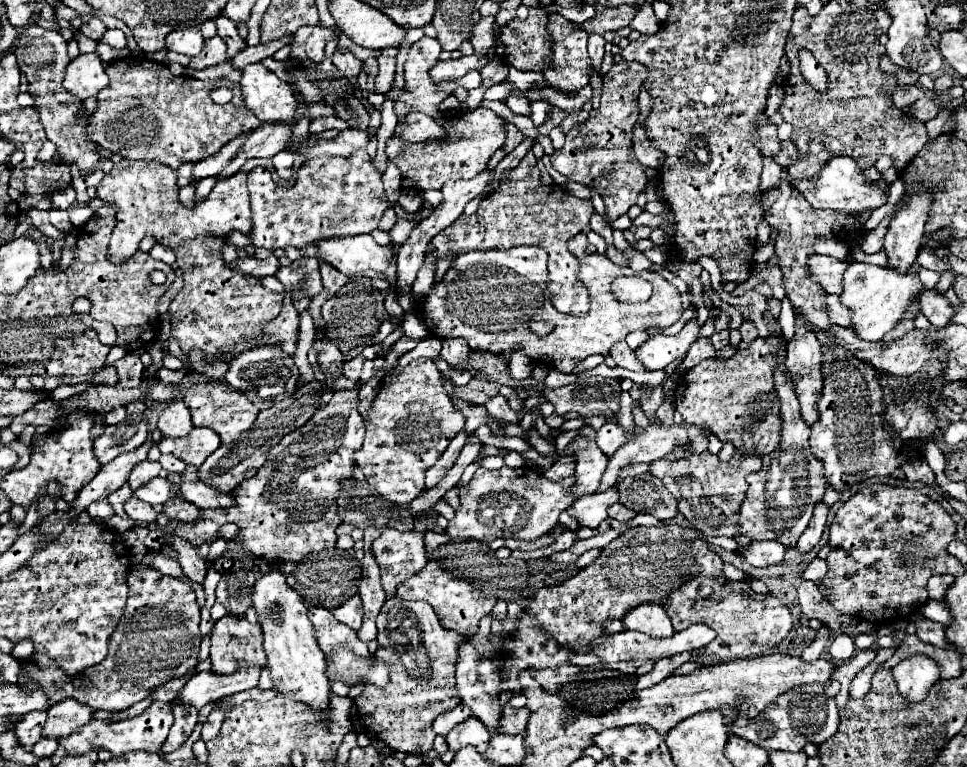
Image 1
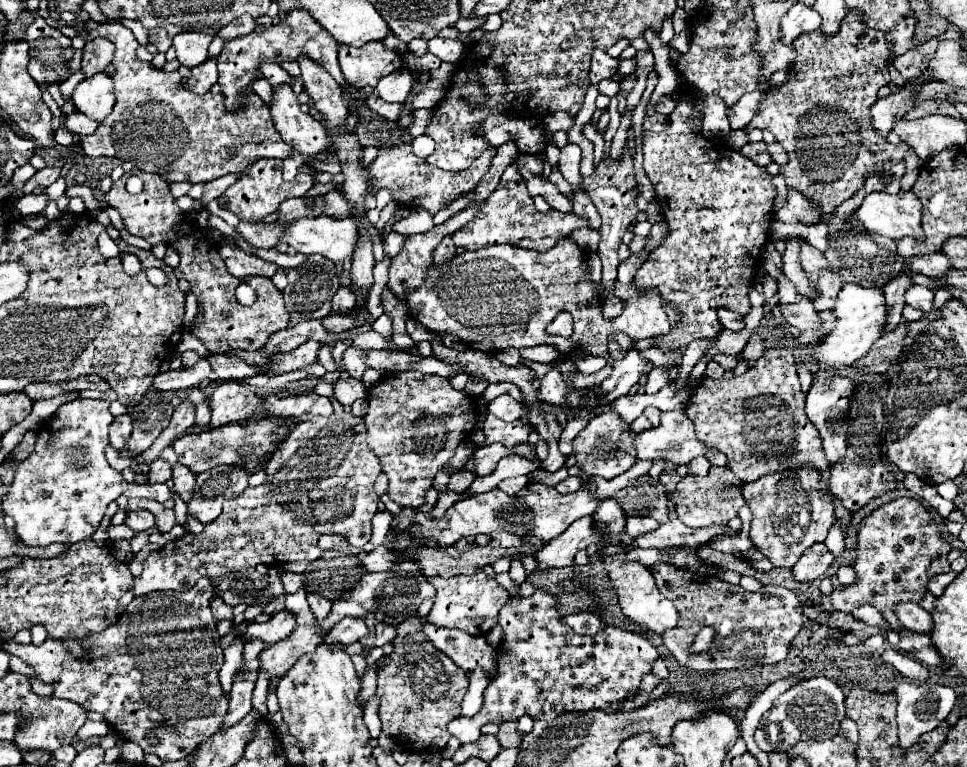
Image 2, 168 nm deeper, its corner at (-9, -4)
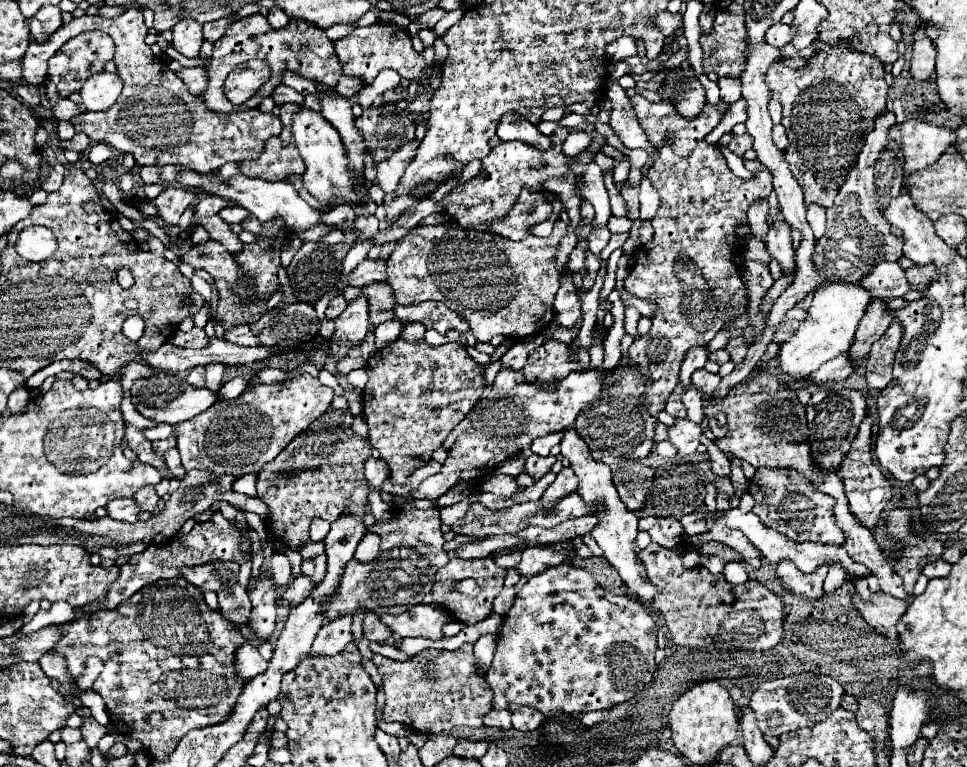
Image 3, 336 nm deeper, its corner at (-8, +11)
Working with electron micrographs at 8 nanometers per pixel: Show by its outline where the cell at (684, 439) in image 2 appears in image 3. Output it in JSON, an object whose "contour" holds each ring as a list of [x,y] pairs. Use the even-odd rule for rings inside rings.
{"contour":[[[677,418],[675,426],[669,428],[669,442],[673,442],[679,448],[681,456],[693,454],[701,444],[699,440],[701,436],[703,436],[703,426],[691,422],[689,418]]]}

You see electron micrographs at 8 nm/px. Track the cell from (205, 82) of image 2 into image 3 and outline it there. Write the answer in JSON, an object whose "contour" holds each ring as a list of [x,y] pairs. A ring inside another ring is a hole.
{"contour":[[[171,60],[169,68],[185,82],[185,86],[189,88],[189,92],[195,96],[201,94],[201,88],[207,86],[207,76],[205,76],[205,68],[197,66],[197,68],[183,68],[179,62]]]}

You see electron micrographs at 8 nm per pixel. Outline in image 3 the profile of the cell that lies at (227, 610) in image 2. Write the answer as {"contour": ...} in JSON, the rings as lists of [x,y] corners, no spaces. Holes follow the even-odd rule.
{"contour":[[[239,584],[225,586],[217,592],[219,596],[219,612],[229,618],[233,624],[249,624],[249,612],[251,612],[251,600],[247,596],[247,590]]]}

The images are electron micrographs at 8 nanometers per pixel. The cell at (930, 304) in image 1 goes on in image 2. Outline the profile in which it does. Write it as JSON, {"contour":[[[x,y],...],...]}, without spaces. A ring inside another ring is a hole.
{"contour":[[[912,285],[906,291],[906,305],[912,305],[914,309],[920,309],[922,313],[928,313],[934,303],[934,291],[922,285]]]}

